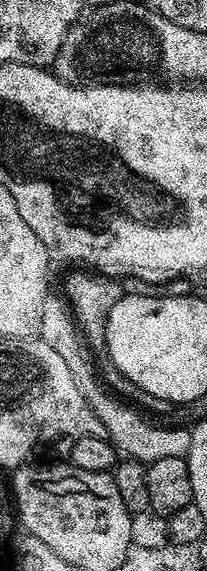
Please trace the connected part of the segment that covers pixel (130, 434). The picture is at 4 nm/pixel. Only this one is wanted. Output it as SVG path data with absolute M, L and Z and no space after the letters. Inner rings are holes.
M48 299L41 316L38 335L49 346L53 346L53 350L57 350L57 354L61 354L61 358L65 358L65 366L69 366L69 370L75 375L79 389L85 394L85 398L91 404L97 418L101 418L102 431L106 433L111 443L124 457L140 462L150 462L161 458L177 458L178 456L186 457L187 451L190 450L191 440L191 433L187 428L154 428L149 421L142 420L134 412L136 409L130 403L116 398L106 388L107 393L99 385L99 380L95 377L95 368L91 365L90 358L92 359L92 357L89 355L89 348L76 325L75 317L72 315L67 300L55 299Z

